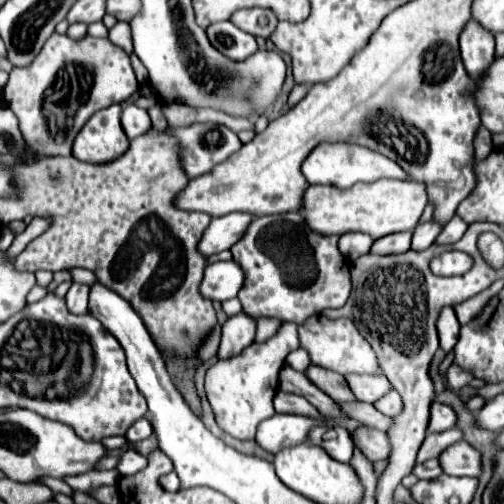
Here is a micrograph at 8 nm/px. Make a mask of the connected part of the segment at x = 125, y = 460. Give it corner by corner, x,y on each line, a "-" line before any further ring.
133,450
121,454
121,462
117,466
117,470
121,472
121,476
133,476
137,472
141,472
147,466
147,458
143,454
137,454

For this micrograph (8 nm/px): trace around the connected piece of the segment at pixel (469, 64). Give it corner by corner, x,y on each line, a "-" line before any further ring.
469,20
459,38
461,58
471,78
479,78
495,58
495,38
489,30
481,28
477,20

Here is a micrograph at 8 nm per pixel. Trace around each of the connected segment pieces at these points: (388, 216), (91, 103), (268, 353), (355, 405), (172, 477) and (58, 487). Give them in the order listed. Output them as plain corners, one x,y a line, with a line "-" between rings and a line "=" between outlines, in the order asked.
381,178
375,182
357,182
353,188
339,190
333,186
307,186
303,194
303,206
301,214
307,222
307,226
313,232
325,234
325,236
341,236
345,232
365,232
373,240
415,228
419,222
423,208
427,204
427,192
423,184
411,182
411,180
393,180
393,178
=
55,32
33,64
13,68
3,88
3,100
17,116
23,140
37,158
71,156
73,140
85,120
111,104
123,104
137,88
129,56
107,38
71,40
=
283,322
273,338
263,344
251,344
235,358
217,360
205,374
205,394
221,430
239,440
253,440
255,428
265,418
273,416
273,396
279,388
277,374
291,350
299,348
297,324
=
343,402
343,404
339,404
339,408
341,408
341,412
345,416
349,416
349,418
353,418
353,420
365,424
365,426
377,428
381,432
389,430
389,426
391,426
391,418
387,418
381,412
377,412
373,408
373,404
365,404
365,402
=
169,472
165,476
159,478
159,484
167,490
167,492
177,492
179,490
179,480
177,480
177,474
175,472
=
41,478
43,484
47,484
53,492
61,492
61,494
67,494
67,496
73,496
73,488
63,482
63,480
53,480
53,478

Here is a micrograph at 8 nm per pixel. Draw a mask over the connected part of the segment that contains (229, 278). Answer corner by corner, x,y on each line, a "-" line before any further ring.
233,260
207,264
201,280
201,296
211,302
231,300
237,296
243,280
245,276
241,272
241,266

